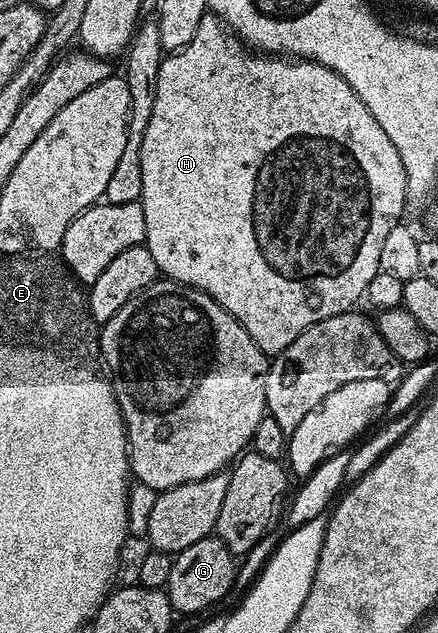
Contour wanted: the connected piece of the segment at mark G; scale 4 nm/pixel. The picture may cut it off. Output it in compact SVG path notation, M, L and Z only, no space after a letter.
M217 534L209 535L174 556L172 577L168 577L164 590L175 612L194 615L231 594L235 572L236 556L230 552L228 545L224 545L224 541L218 539Z

